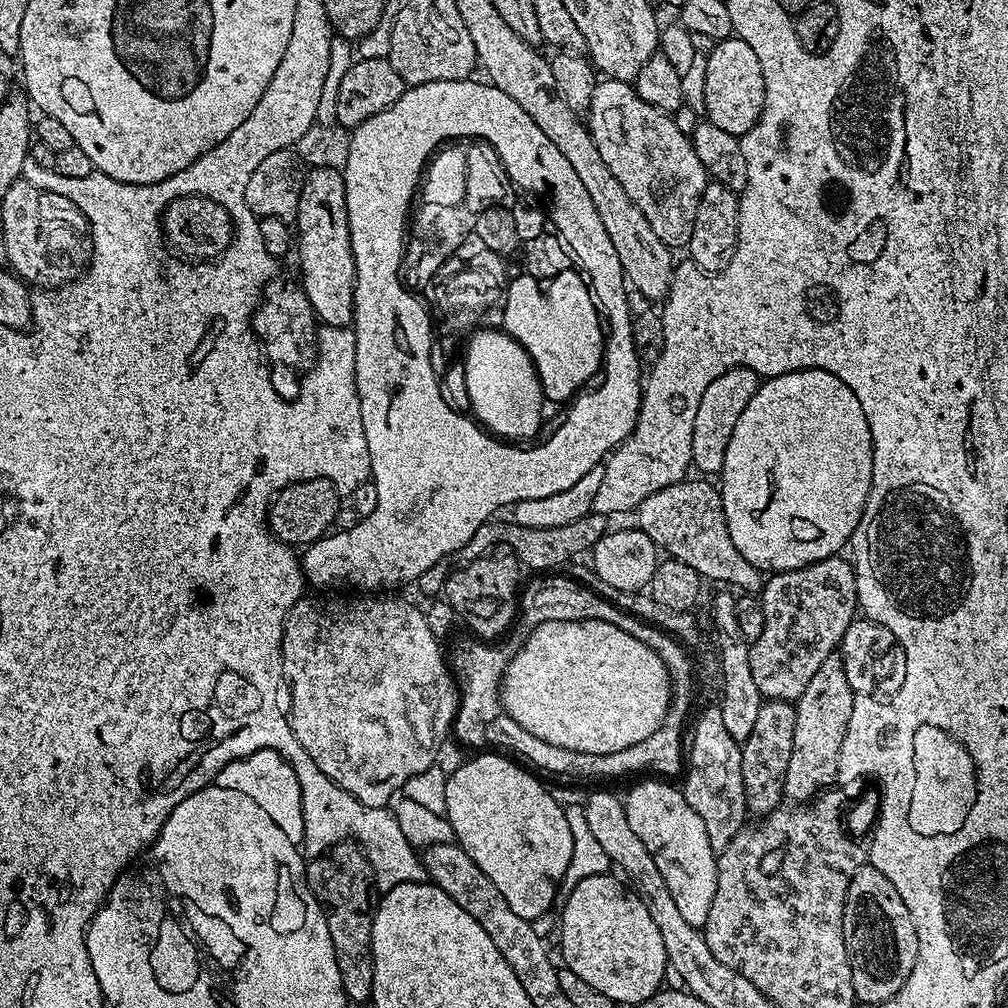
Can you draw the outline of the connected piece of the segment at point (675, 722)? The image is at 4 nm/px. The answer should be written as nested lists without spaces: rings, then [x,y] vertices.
[[[536,574],[531,578],[532,581],[523,585],[522,591],[518,596],[518,615],[516,623],[510,629],[510,637],[512,636],[513,645],[519,646],[526,642],[526,638],[538,626],[542,626],[542,622],[570,622],[571,620],[597,620],[598,622],[610,622],[610,626],[618,626],[618,630],[626,630],[626,634],[634,634],[634,638],[638,638],[642,642],[646,642],[646,646],[650,646],[654,650],[654,654],[658,654],[658,658],[662,658],[662,662],[670,666],[672,674],[672,706],[668,713],[668,717],[662,722],[662,726],[658,726],[658,730],[654,730],[654,734],[650,734],[650,738],[645,738],[643,742],[638,742],[634,746],[626,746],[626,750],[618,750],[618,754],[602,754],[595,756],[594,754],[586,754],[582,761],[584,772],[588,776],[624,776],[627,772],[644,772],[640,774],[651,774],[656,778],[676,778],[682,772],[682,744],[680,748],[680,731],[684,728],[684,715],[688,712],[688,707],[692,704],[692,660],[689,649],[685,648],[676,637],[671,636],[669,632],[664,632],[661,628],[656,628],[653,624],[648,624],[645,620],[639,620],[638,617],[623,612],[617,604],[613,604],[611,600],[602,598],[598,594],[594,594],[594,590],[590,590],[584,584],[579,584],[573,580],[571,575],[556,576],[560,574]]]

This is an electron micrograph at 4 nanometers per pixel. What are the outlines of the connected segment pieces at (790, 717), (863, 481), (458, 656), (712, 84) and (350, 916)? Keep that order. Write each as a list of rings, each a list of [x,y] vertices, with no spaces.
[[[765,699],[758,711],[754,728],[744,740],[742,754],[742,786],[746,790],[746,802],[753,817],[763,818],[781,807],[785,799],[784,783],[786,766],[790,766],[790,750],[794,746],[795,703],[786,700]]]
[[[797,368],[781,376],[767,377],[756,389],[754,398],[750,398],[750,402],[746,402],[746,410],[742,410],[742,414],[730,434],[724,465],[718,473],[718,487],[731,540],[734,541],[734,546],[738,546],[738,554],[742,554],[742,558],[746,558],[746,562],[750,562],[755,568],[760,569],[761,573],[775,574],[798,570],[810,566],[814,562],[822,562],[826,558],[843,553],[862,518],[866,498],[872,489],[870,422],[866,418],[866,414],[862,414],[862,406],[858,402],[858,398],[854,398],[854,390],[850,390],[850,386],[846,386],[846,382],[842,382],[842,378],[830,374],[824,368]]]
[[[479,638],[460,640],[450,648],[450,671],[458,689],[456,718],[452,721],[452,732],[464,744],[480,744],[484,739],[486,726],[501,715],[500,679],[508,669],[514,655],[513,645],[505,642],[485,642]]]
[[[729,38],[716,41],[714,50],[706,53],[704,64],[704,112],[707,123],[726,130],[726,134],[734,134],[737,138],[747,134],[760,121],[766,98],[766,82],[762,78],[762,65],[758,63],[758,54],[750,50],[745,40]]]
[[[355,842],[336,844],[321,856],[307,861],[308,885],[320,901],[334,942],[334,958],[342,974],[342,986],[349,1001],[371,1001],[374,986],[372,957],[372,913],[374,911],[374,877],[363,848]]]

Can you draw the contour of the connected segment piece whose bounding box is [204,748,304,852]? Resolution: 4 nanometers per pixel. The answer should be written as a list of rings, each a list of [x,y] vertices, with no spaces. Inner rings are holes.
[[[275,748],[258,750],[249,756],[232,760],[204,789],[207,792],[236,792],[236,796],[244,800],[258,802],[258,810],[268,813],[271,820],[276,822],[282,830],[282,835],[288,839],[292,852],[302,852],[304,842],[302,790],[298,786],[298,778],[294,774],[292,763]]]

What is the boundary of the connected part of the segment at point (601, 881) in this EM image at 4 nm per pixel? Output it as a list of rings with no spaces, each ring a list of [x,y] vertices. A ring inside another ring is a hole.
[[[584,876],[573,886],[560,912],[560,956],[564,959],[563,967],[574,970],[578,978],[606,994],[616,1005],[635,1006],[661,991],[664,971],[667,973],[670,965],[662,934],[658,934],[650,910],[620,880],[612,876]]]

